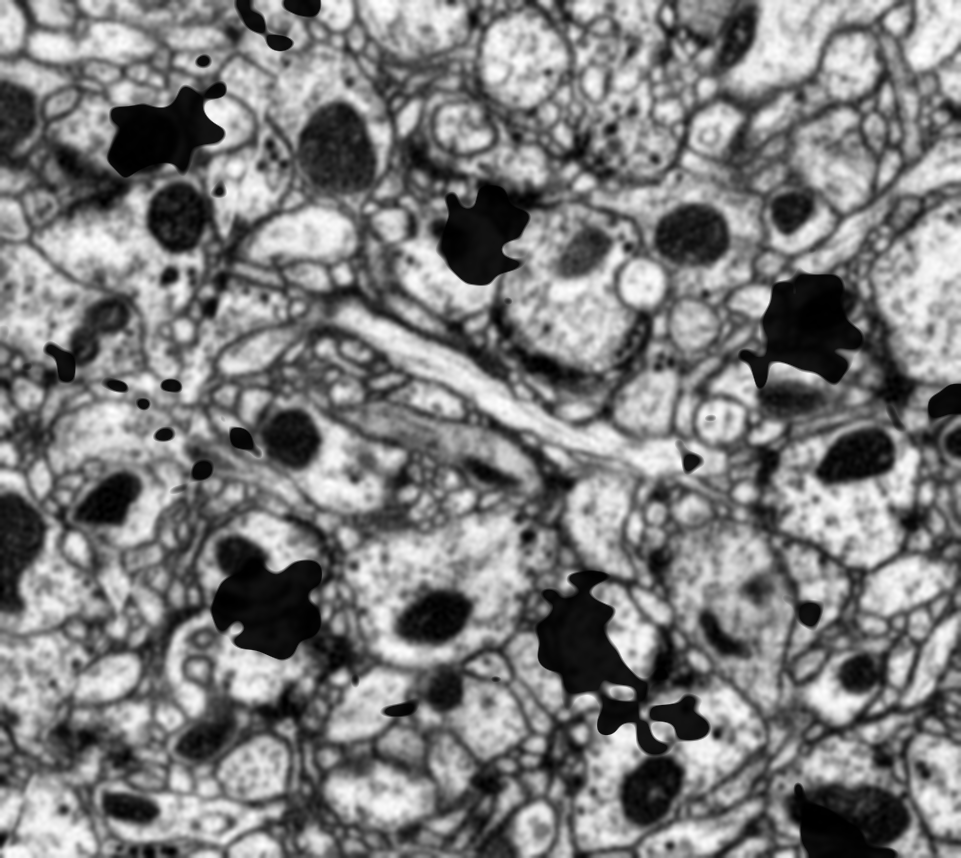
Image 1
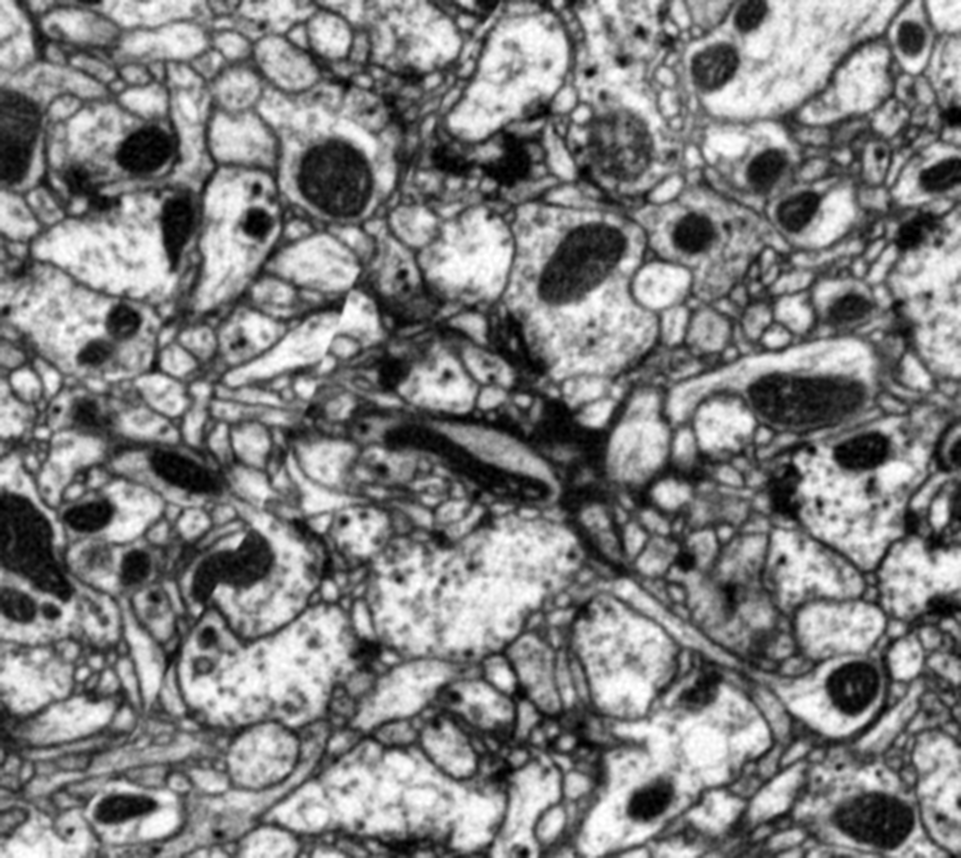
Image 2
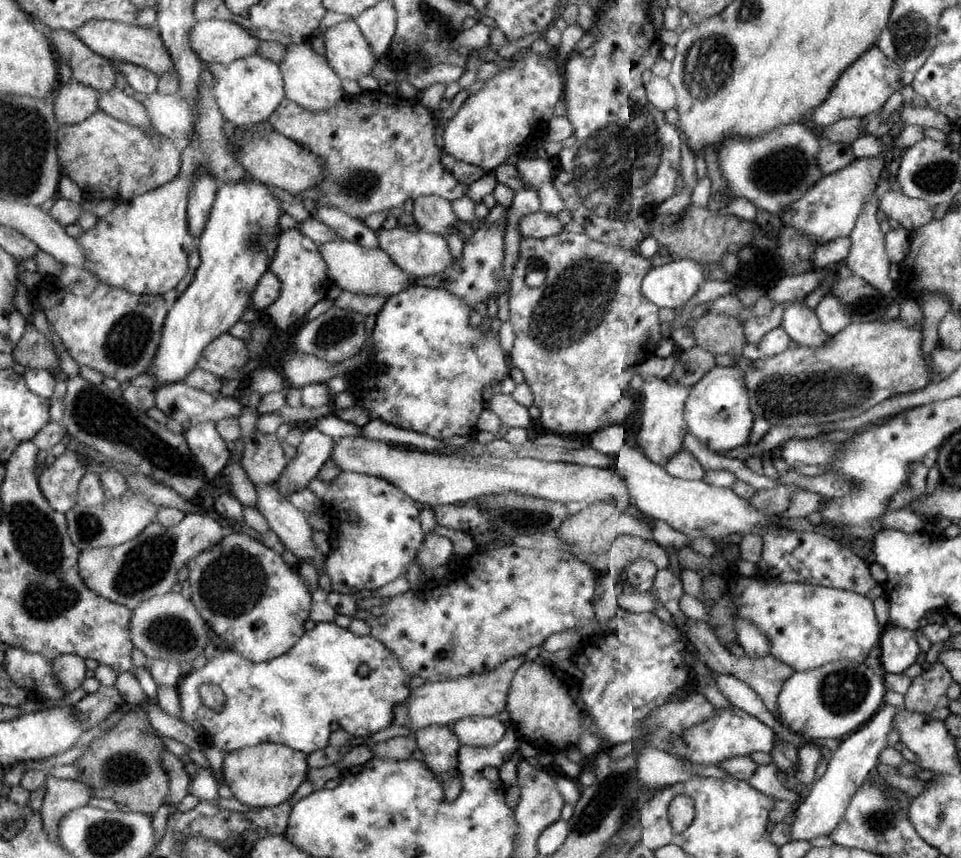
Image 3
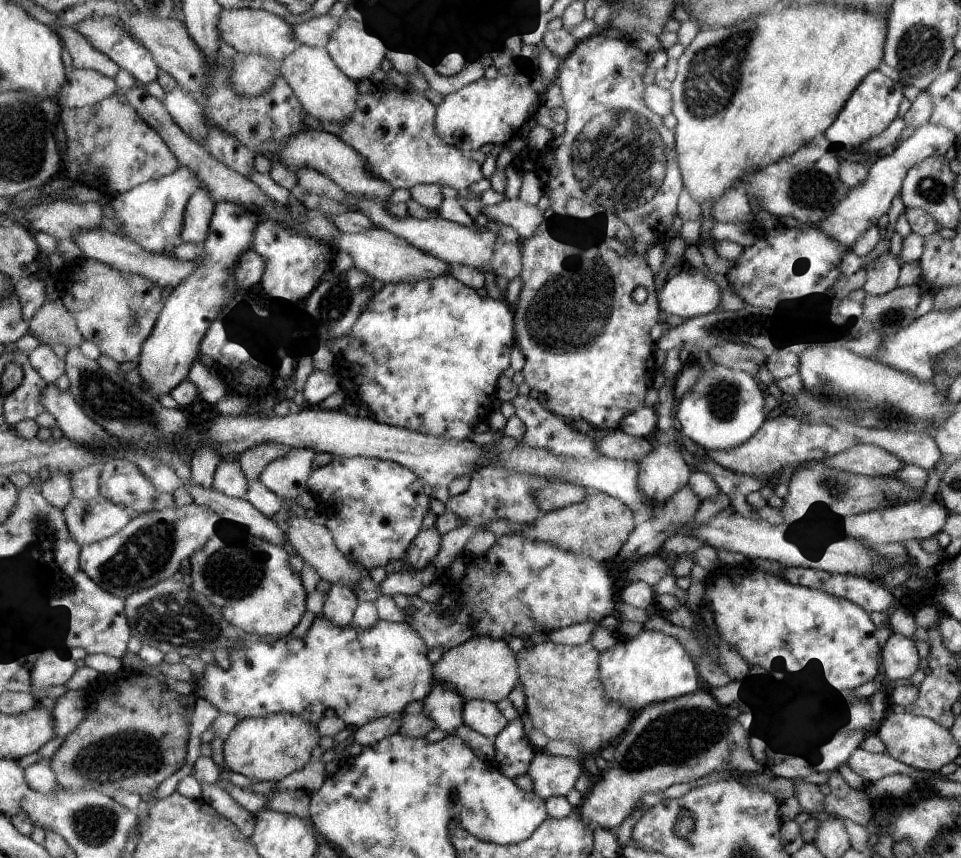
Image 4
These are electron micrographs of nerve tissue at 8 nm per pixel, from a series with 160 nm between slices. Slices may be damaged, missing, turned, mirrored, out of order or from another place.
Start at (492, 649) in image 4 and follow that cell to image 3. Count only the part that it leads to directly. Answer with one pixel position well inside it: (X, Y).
(486, 695)

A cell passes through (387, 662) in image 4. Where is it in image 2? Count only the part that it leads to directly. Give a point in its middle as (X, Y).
(288, 676)

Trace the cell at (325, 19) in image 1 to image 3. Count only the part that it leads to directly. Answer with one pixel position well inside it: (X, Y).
(346, 47)

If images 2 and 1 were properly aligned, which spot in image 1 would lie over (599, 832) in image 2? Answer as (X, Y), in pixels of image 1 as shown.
(598, 832)

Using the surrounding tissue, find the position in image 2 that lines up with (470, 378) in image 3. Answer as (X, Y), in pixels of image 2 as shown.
(475, 350)

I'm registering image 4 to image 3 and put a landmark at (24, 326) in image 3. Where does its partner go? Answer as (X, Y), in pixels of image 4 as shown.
(23, 311)

